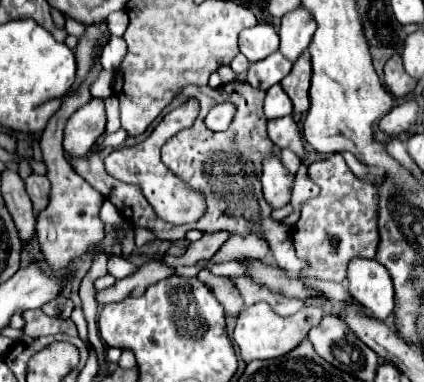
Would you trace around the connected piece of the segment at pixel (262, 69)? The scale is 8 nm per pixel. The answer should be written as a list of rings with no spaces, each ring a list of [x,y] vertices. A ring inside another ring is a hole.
[[[277,50],[271,56],[267,56],[267,60],[261,62],[253,62],[249,66],[249,76],[247,82],[255,88],[261,90],[269,90],[273,84],[281,82],[289,72],[291,72],[291,62]]]

